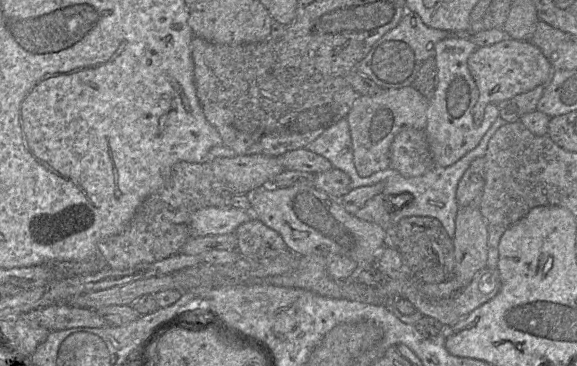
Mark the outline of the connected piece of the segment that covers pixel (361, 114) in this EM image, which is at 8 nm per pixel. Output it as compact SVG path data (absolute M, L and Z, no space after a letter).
M413 86L383 89L373 96L360 95L346 115L352 141L353 162L358 175L367 177L389 168L389 150L395 135L403 127L424 130L427 107L428 100Z

